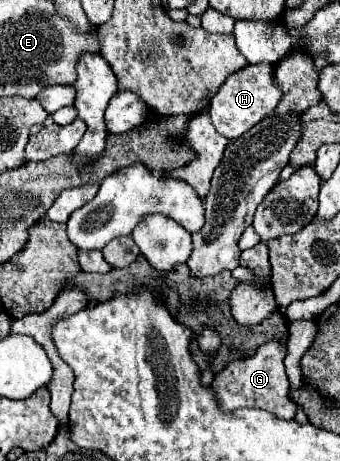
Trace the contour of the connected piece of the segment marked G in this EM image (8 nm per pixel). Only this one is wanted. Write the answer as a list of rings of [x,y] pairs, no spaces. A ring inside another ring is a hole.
[[[270,340],[262,344],[254,356],[244,360],[234,360],[224,370],[220,370],[212,382],[212,388],[216,390],[222,410],[232,412],[238,408],[260,408],[272,412],[278,418],[292,420],[296,414],[296,404],[290,400],[288,394],[290,384],[284,372],[284,358],[286,358],[286,342]]]

